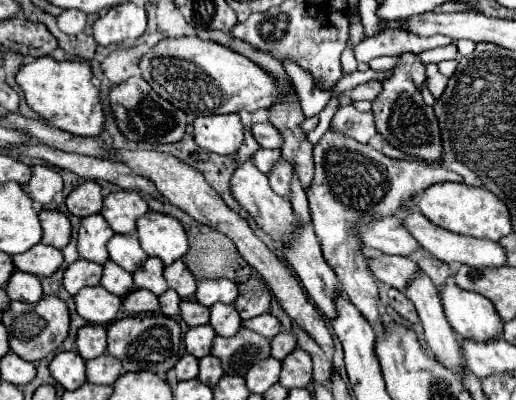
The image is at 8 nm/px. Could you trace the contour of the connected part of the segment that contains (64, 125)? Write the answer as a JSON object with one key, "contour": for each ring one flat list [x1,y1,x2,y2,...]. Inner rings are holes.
{"contour":[[42,56,22,66,16,74,16,82,24,90,28,106,44,120,48,120,54,128,76,136,100,136,104,132,104,106,100,102,98,86,92,84,92,68,88,62,58,62,52,56]]}

